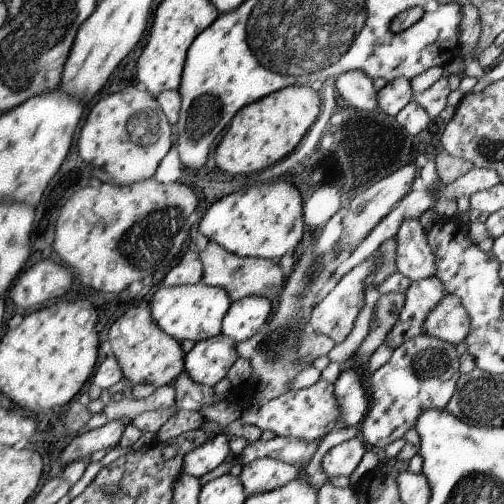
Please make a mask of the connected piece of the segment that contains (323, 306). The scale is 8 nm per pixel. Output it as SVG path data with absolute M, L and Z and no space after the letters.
M372 255L362 262L362 264L358 264L356 268L352 268L340 282L333 284L322 295L321 299L314 305L309 316L310 326L312 326L314 332L324 334L324 336L331 338L336 345L346 340L348 334L352 332L358 314L360 314L360 310L362 310L365 303L364 280L374 270L376 270L376 256Z

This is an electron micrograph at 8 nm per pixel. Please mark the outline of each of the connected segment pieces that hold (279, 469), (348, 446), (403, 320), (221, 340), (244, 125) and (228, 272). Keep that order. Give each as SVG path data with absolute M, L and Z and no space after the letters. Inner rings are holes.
M270 457L253 460L242 467L239 475L246 498L253 494L282 488L298 476L299 466Z
M358 434L329 450L322 458L320 467L330 479L334 476L350 477L368 449L362 436Z
M428 277L424 280L412 281L405 292L405 303L399 319L386 336L388 346L394 350L411 338L424 333L426 316L446 298L448 292L439 277Z
M220 333L214 338L198 341L185 354L185 371L192 380L213 387L238 360L236 342Z
M292 85L278 90L278 92L269 94L268 96L242 108L238 111L230 122L228 132L222 136L216 152L214 152L216 164L218 168L222 168L224 172L238 175L249 175L254 172L260 172L273 163L282 160L287 154L290 154L298 143L302 140L306 131L314 124L320 112L319 93L312 89L311 85Z
M209 240L206 248L198 253L203 264L202 282L207 285L220 286L228 293L232 301L240 300L246 296L262 296L272 303L277 299L287 276L277 261L254 257L241 257L228 252L223 246Z

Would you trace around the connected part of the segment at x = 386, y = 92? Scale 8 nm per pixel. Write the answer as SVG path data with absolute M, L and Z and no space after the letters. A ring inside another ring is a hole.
M398 77L378 91L378 108L392 118L413 99L411 82L406 77Z

